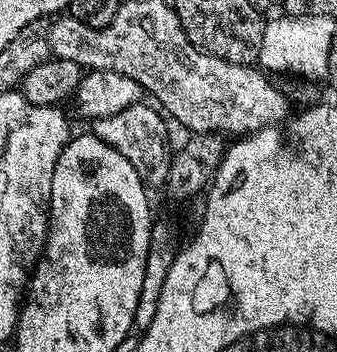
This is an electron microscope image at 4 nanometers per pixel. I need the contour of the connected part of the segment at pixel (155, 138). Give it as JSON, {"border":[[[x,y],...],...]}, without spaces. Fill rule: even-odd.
{"border":[[[141,100],[113,116],[96,118],[93,122],[93,133],[101,140],[105,140],[109,148],[117,148],[117,152],[121,152],[121,156],[125,156],[125,160],[129,160],[129,164],[137,168],[137,176],[141,176],[144,186],[163,188],[169,176],[173,146],[167,143],[164,115],[154,105],[151,106],[146,106],[146,101]]]}

